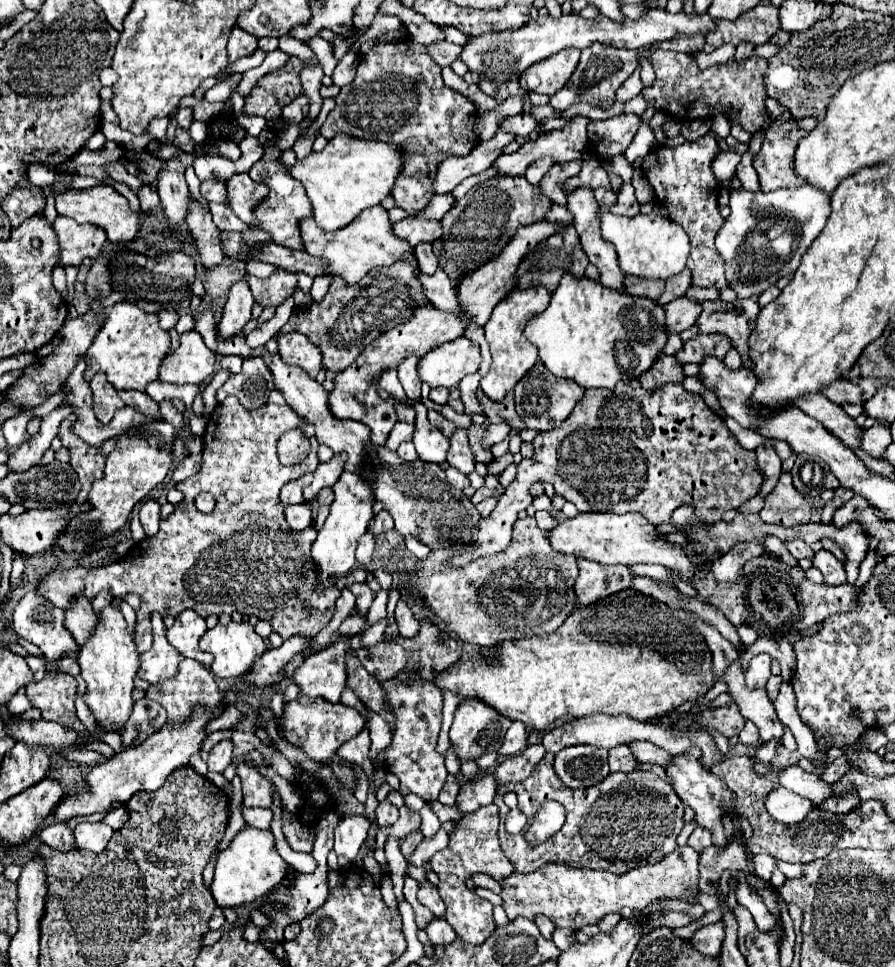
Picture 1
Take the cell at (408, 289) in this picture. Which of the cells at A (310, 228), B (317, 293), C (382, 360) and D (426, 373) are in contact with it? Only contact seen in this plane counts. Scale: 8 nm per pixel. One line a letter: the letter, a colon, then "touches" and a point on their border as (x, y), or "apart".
A: touches (377, 267)
B: touches (326, 293)
C: touches (380, 335)
D: apart

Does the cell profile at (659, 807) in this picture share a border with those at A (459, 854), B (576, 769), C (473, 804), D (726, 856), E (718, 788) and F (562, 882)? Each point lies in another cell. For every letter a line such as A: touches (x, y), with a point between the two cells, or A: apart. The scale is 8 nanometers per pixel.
A: touches (498, 837)
B: touches (569, 786)
C: touches (494, 795)
D: apart
E: touches (676, 794)
F: touches (593, 868)

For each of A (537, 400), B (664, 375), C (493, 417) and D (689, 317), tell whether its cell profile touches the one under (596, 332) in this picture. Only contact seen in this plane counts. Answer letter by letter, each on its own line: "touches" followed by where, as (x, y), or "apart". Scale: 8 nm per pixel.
A: touches (561, 376)
B: touches (651, 365)
C: apart
D: touches (664, 321)

